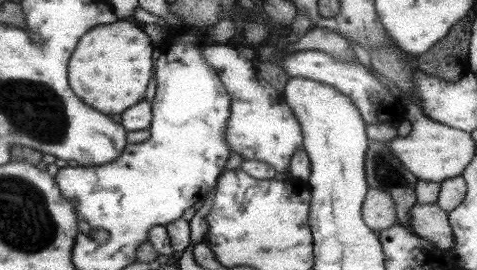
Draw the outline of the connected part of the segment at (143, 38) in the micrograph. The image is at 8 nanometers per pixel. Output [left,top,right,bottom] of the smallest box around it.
[69,19,153,115]

